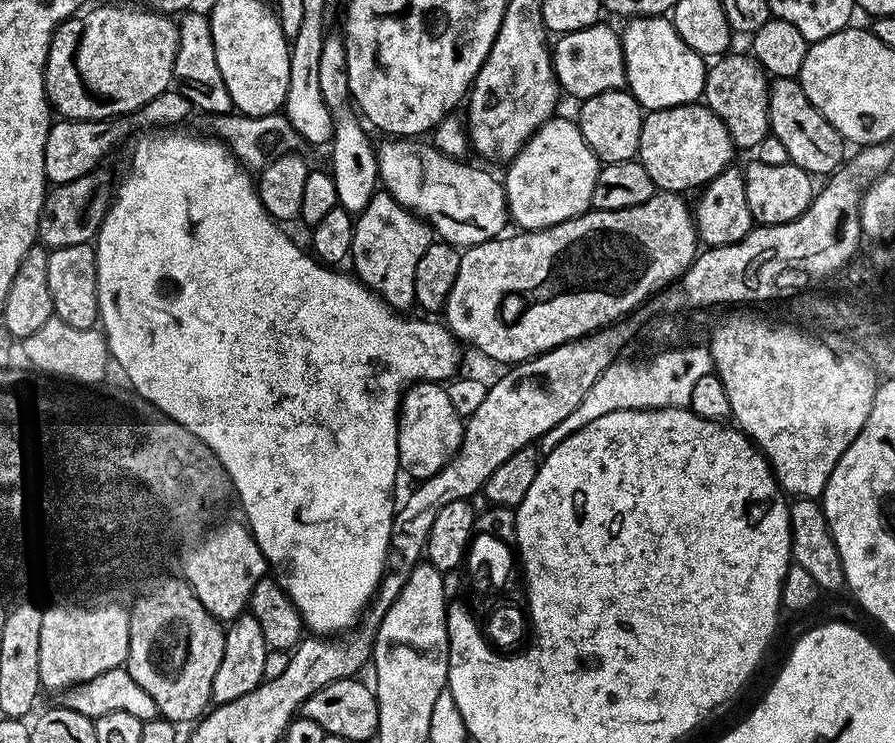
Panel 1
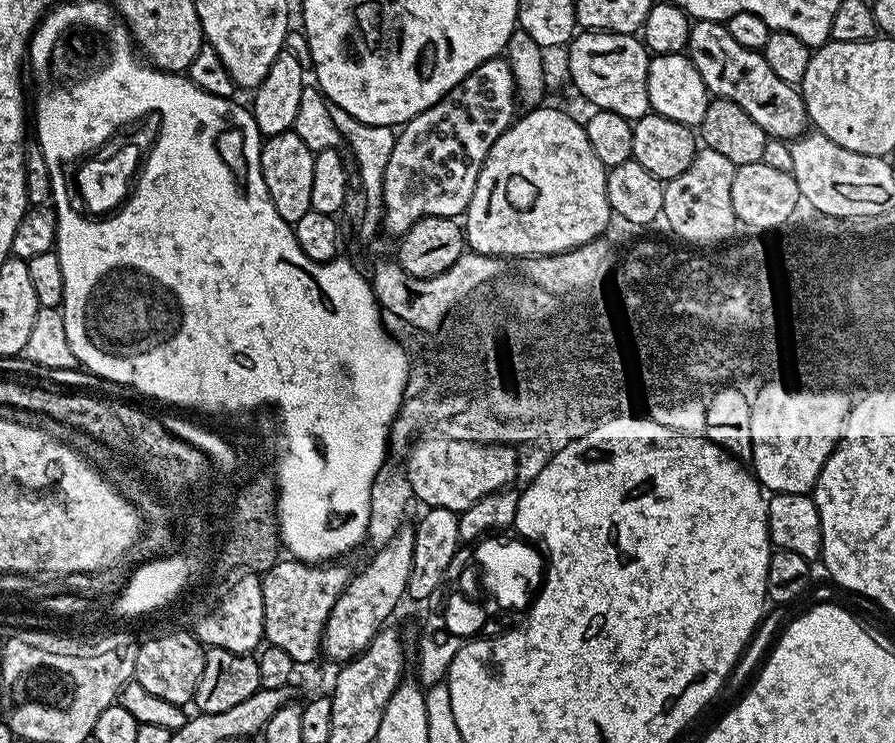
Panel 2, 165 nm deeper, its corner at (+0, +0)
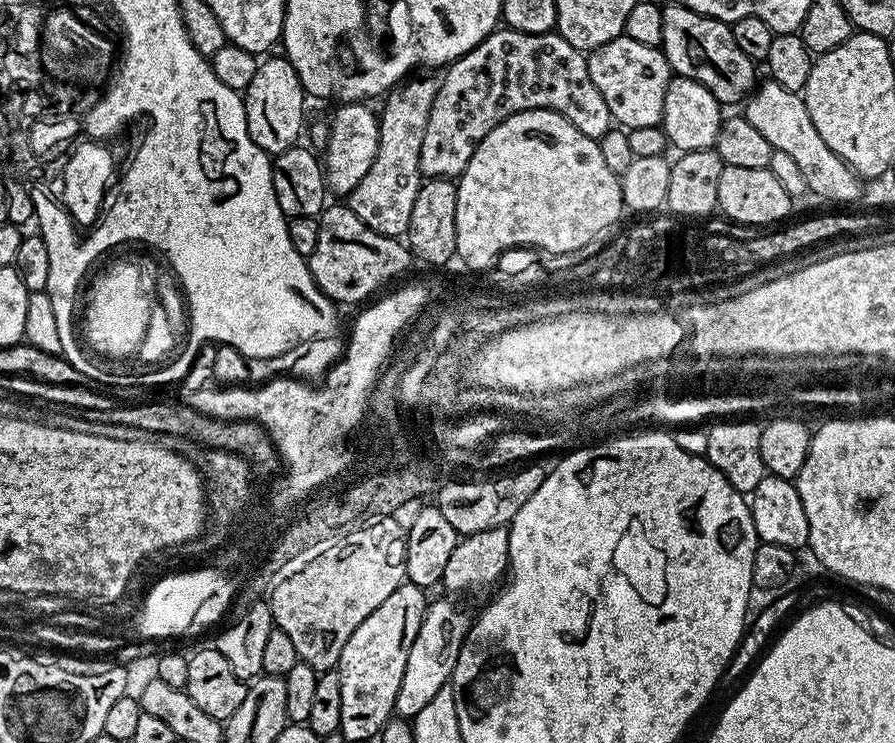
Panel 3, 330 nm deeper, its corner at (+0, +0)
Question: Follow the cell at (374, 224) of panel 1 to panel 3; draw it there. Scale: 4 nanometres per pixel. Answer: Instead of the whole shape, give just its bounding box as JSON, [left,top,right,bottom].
[420,26,613,178]

